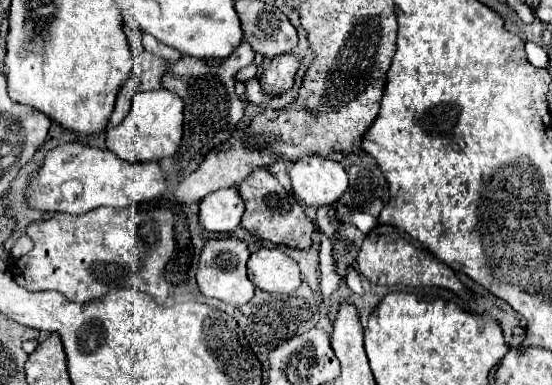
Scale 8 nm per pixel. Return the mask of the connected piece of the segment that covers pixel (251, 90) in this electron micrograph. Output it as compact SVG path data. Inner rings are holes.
M249 79L249 81L245 83L245 87L247 87L247 97L249 97L249 101L255 103L255 105L265 105L265 103L269 103L269 101L275 97L275 95L265 93L265 91L261 89L261 85L259 85L257 79Z

